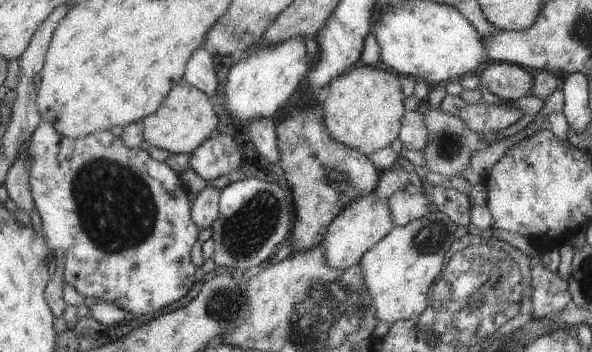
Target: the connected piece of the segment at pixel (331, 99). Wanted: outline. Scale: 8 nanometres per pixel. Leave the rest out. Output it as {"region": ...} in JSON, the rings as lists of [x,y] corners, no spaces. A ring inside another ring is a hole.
{"region":[[[358,63],[355,69],[346,71],[328,85],[328,95],[321,102],[324,128],[334,141],[364,156],[370,156],[380,147],[385,148],[397,139],[396,133],[398,133],[398,127],[402,127],[402,113],[404,113],[402,99],[405,97],[402,97],[398,79],[392,75],[392,71],[378,65],[368,66]]]}

